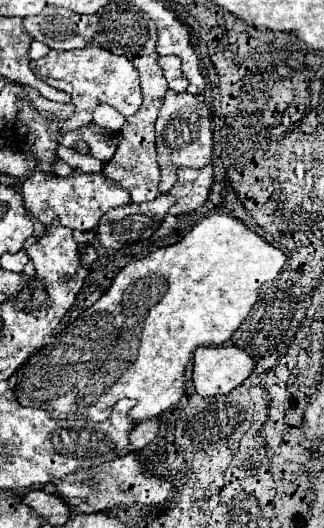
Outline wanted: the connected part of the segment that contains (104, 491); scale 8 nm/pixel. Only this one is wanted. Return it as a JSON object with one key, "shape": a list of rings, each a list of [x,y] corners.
{"shape":[[[125,454],[107,464],[99,464],[99,468],[81,468],[81,472],[73,472],[63,480],[51,480],[49,484],[55,488],[55,494],[59,494],[59,498],[75,512],[101,512],[111,506],[125,506],[135,502],[151,506],[163,502],[171,490],[171,482],[147,474],[135,454]]]}

